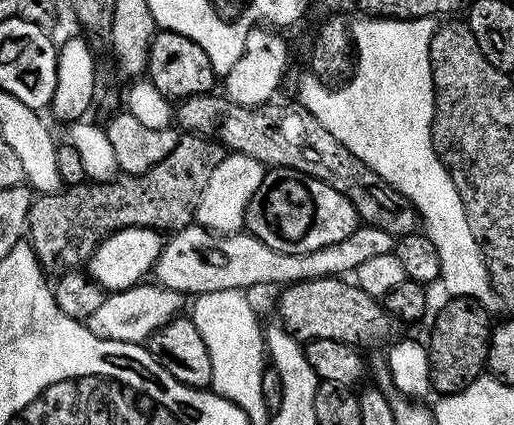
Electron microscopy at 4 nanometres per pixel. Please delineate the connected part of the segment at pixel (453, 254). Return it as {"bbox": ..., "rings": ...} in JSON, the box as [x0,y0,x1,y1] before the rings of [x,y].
{"bbox":[296,17,495,304],"rings":[[[388,17],[358,20],[351,27],[355,44],[353,74],[334,87],[306,77],[297,87],[296,98],[331,137],[355,153],[359,161],[371,165],[383,181],[399,189],[399,193],[415,205],[421,215],[424,234],[429,236],[431,245],[439,249],[440,286],[445,286],[450,296],[492,304],[495,292],[489,282],[484,250],[475,233],[471,233],[467,213],[463,213],[463,201],[459,201],[449,171],[433,148],[433,74],[429,42],[435,30],[434,20]]]}

